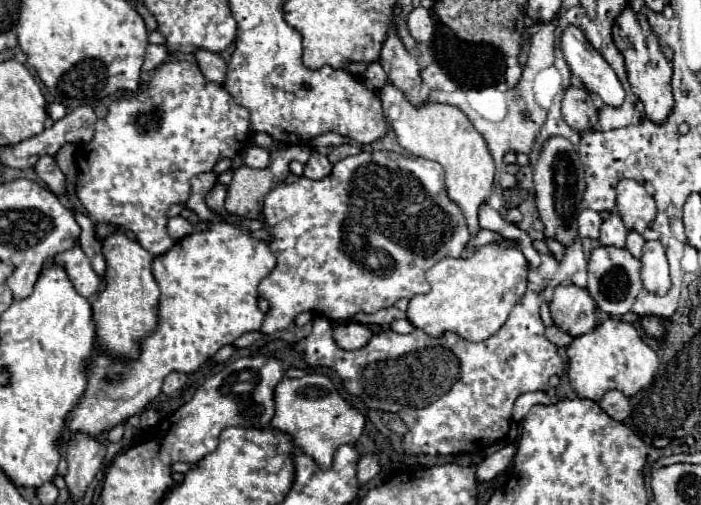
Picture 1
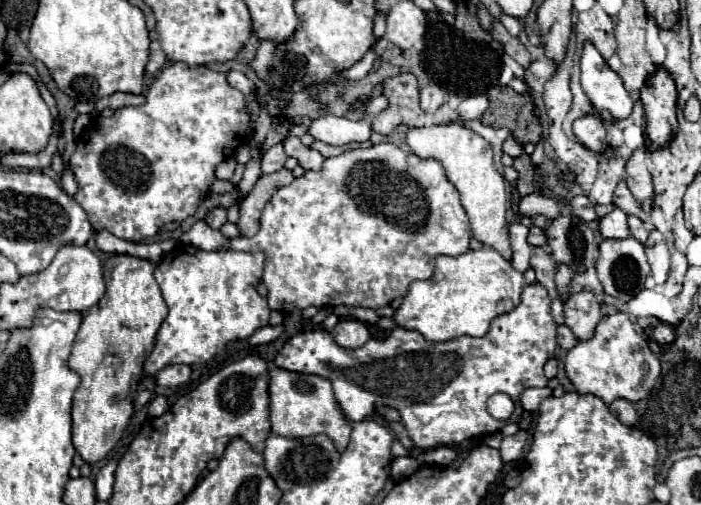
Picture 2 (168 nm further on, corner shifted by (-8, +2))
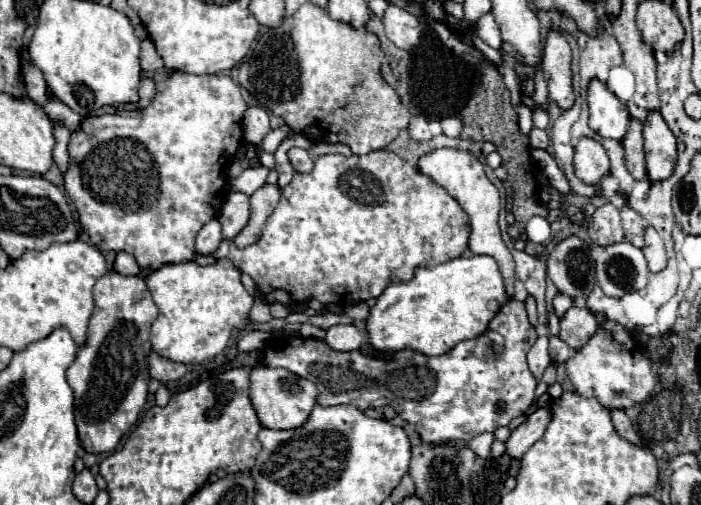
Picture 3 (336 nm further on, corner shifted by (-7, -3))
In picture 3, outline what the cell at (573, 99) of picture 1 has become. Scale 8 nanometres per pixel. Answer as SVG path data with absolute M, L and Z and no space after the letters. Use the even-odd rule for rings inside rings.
M582 138L576 144L574 170L584 184L598 184L604 176L610 174L610 164L604 148L592 138Z

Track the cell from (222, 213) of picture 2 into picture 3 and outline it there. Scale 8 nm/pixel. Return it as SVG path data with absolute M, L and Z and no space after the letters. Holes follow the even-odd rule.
M218 220L208 222L196 236L196 254L200 256L210 256L218 246L220 246L220 224Z

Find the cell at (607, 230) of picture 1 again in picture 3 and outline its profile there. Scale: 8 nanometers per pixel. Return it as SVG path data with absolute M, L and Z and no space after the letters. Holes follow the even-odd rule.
M610 202L596 208L596 212L592 214L592 220L588 220L586 228L588 228L588 236L590 236L592 244L596 244L596 246L608 246L608 244L616 244L616 242L624 240L620 212Z

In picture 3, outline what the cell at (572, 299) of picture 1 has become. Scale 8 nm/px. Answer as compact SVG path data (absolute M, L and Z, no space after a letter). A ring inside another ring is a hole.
M572 306L560 320L560 340L564 340L572 350L580 350L598 330L598 322L588 308Z

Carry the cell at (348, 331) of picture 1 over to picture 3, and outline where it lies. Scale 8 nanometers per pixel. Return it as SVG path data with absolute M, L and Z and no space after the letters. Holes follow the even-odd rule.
M336 324L326 332L326 344L340 352L358 350L364 342L364 334L354 324Z

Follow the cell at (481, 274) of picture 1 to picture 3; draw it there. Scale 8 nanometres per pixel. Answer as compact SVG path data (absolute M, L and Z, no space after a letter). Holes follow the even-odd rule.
M492 256L454 258L434 268L416 268L414 278L408 282L392 276L388 288L384 288L376 304L370 308L370 314L366 318L366 338L376 352L398 352L404 348L412 348L414 352L420 352L424 356L440 356L452 350L458 342L476 338L486 332L488 322L506 302L508 296L504 292L504 280Z

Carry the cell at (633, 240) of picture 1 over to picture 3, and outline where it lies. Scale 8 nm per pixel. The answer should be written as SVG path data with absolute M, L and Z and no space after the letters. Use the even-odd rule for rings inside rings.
M622 206L620 216L622 216L622 226L624 226L624 232L626 232L626 240L630 244L634 244L636 248L642 248L644 246L644 230L646 230L642 216L636 210L632 210L630 206Z

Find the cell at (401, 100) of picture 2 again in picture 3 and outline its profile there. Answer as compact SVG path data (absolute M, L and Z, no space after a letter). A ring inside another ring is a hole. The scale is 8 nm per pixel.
M304 4L296 14L286 16L282 26L264 32L256 40L250 62L246 58L238 68L238 82L250 92L256 104L280 116L290 130L306 134L310 142L340 142L346 144L352 154L368 154L386 148L410 122L408 108L400 102L396 90L382 78L382 60L384 52L380 40L366 28L356 30L344 22L332 20L326 10Z

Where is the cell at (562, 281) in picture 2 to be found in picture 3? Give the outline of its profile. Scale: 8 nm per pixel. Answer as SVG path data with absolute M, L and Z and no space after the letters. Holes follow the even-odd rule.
M556 294L556 298L552 300L552 306L554 306L554 312L558 318L564 316L564 312L574 304L574 300L570 296L564 296L564 294Z

